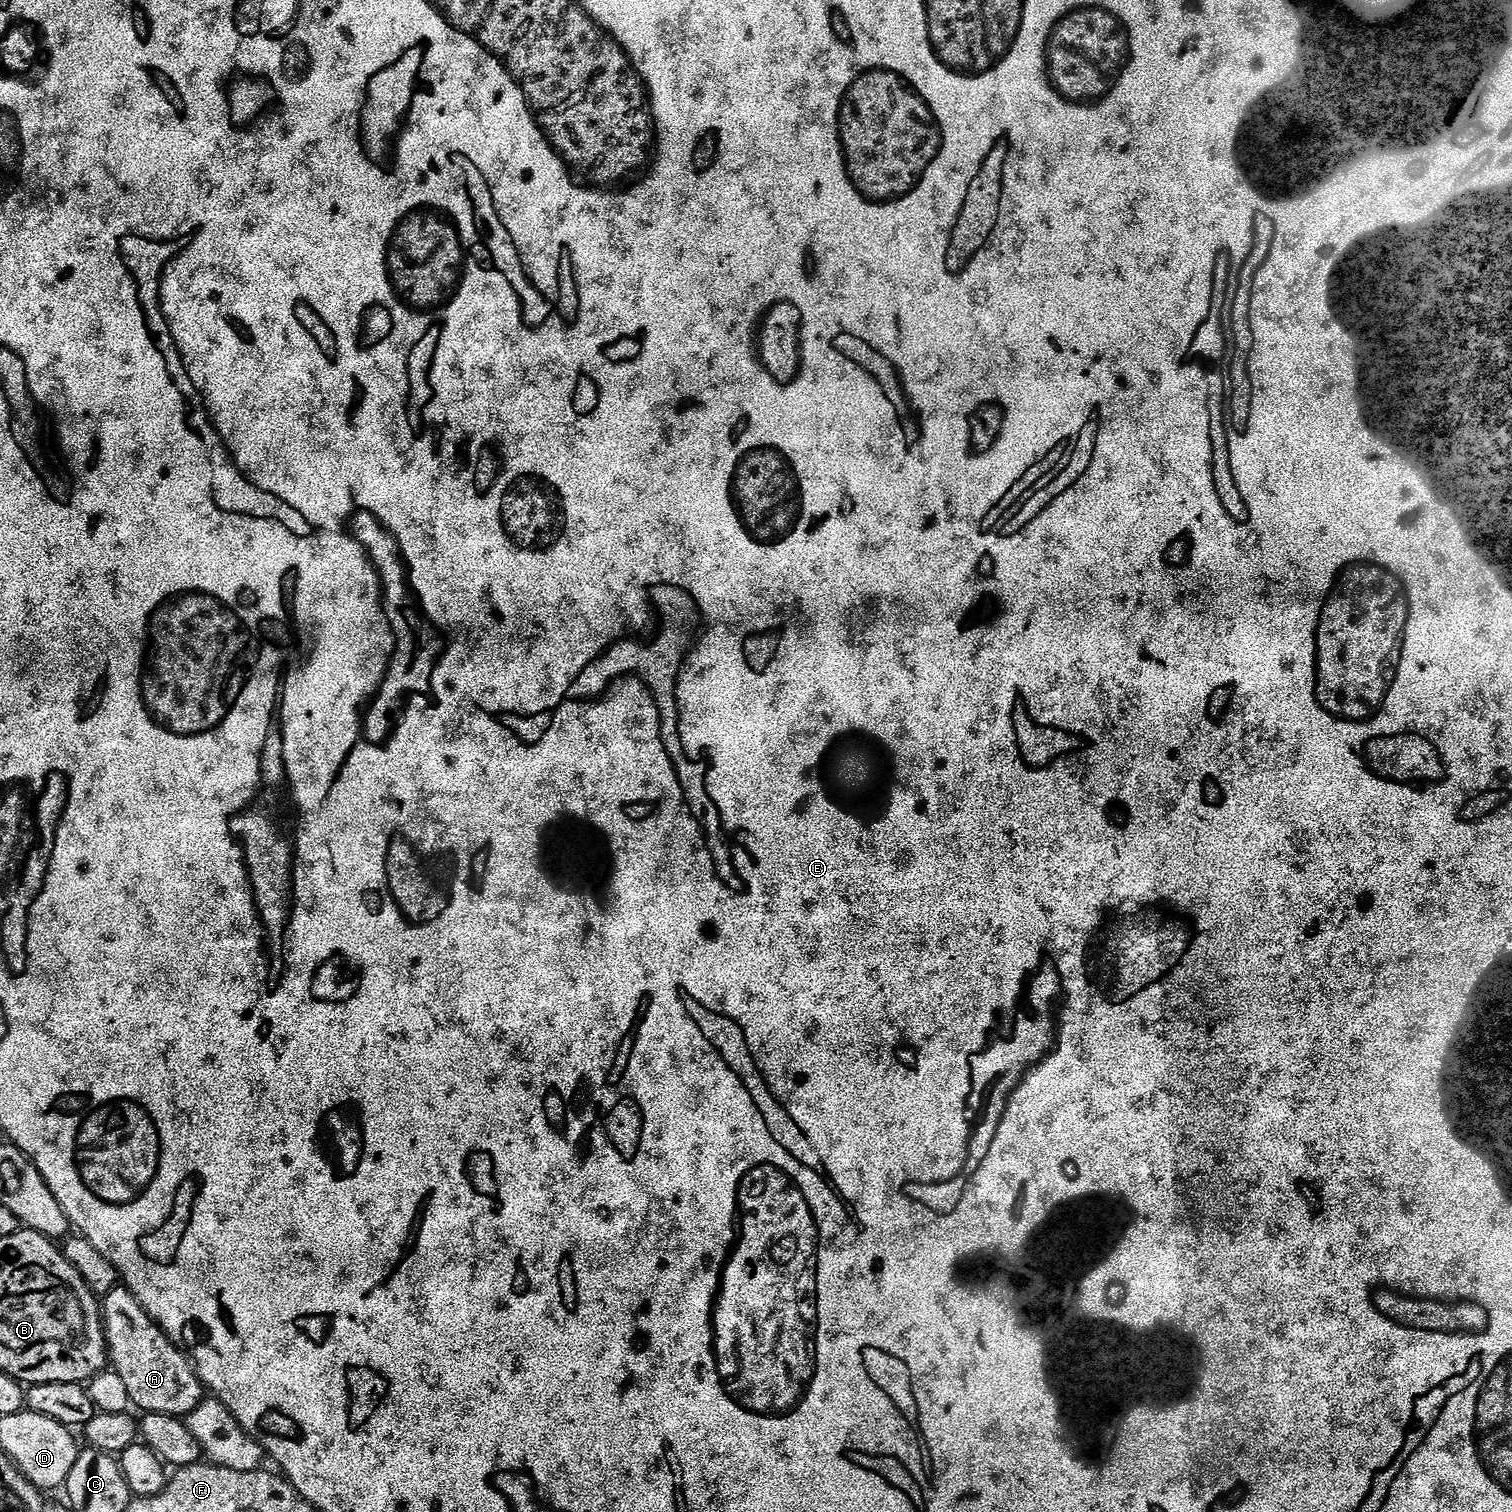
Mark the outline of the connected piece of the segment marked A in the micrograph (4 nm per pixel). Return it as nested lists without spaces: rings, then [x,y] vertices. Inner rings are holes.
[[[118,1286],[110,1294],[102,1297],[102,1315],[104,1318],[104,1336],[108,1339],[108,1359],[111,1367],[126,1382],[126,1394],[130,1394],[132,1404],[140,1407],[141,1413],[157,1412],[187,1418],[198,1405],[206,1399],[206,1389],[200,1383],[200,1375],[188,1355],[180,1345],[175,1344],[157,1324],[150,1314],[134,1298],[129,1288]]]

